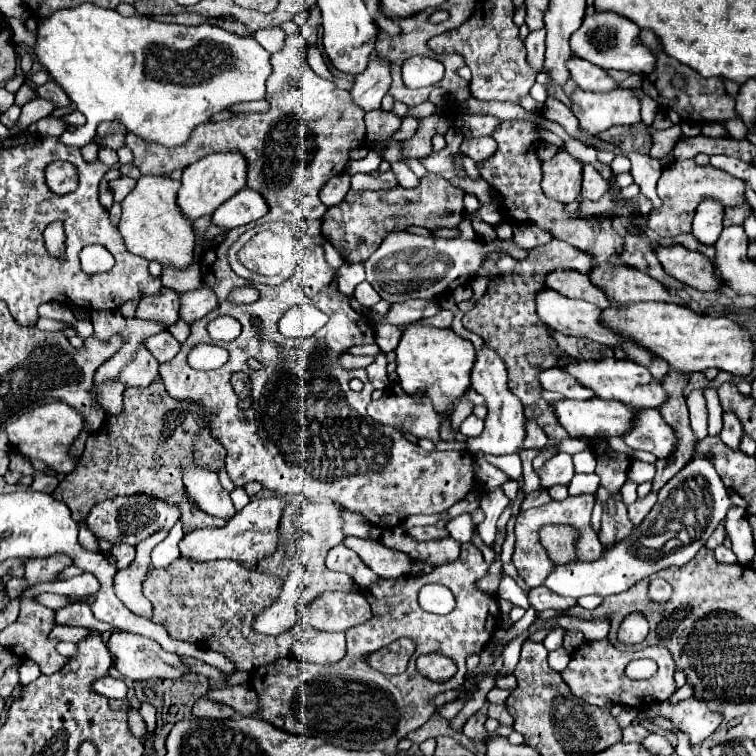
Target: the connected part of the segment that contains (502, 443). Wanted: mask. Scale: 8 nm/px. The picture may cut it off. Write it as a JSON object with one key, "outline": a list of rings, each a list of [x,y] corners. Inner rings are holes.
{"outline":[[[487,346],[477,354],[477,364],[473,366],[473,376],[471,376],[473,388],[485,398],[487,402],[487,418],[485,418],[485,430],[467,440],[467,448],[471,452],[487,452],[491,456],[505,456],[519,452],[523,448],[523,440],[527,438],[525,432],[525,414],[523,414],[523,404],[521,400],[509,390],[507,386],[507,370],[503,360]]]}

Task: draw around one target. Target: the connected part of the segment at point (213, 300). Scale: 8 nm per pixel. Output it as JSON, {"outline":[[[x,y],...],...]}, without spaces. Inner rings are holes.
{"outline":[[[201,284],[199,288],[181,294],[181,310],[179,310],[179,316],[185,322],[195,322],[195,320],[207,316],[217,306],[219,306],[219,298],[215,296],[215,292],[211,292],[207,288],[207,284]]]}

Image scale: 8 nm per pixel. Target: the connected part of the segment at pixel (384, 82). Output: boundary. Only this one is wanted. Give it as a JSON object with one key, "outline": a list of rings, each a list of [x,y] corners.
{"outline":[[[373,56],[367,68],[355,76],[355,84],[351,88],[351,96],[355,104],[359,104],[365,112],[381,108],[381,100],[391,86],[391,74],[387,68],[387,60]]]}

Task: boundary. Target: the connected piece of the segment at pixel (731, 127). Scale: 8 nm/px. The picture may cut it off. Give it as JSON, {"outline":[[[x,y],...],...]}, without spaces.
{"outline":[[[731,120],[731,122],[725,122],[723,126],[729,130],[733,138],[747,138],[747,128],[743,126],[741,120]]]}

